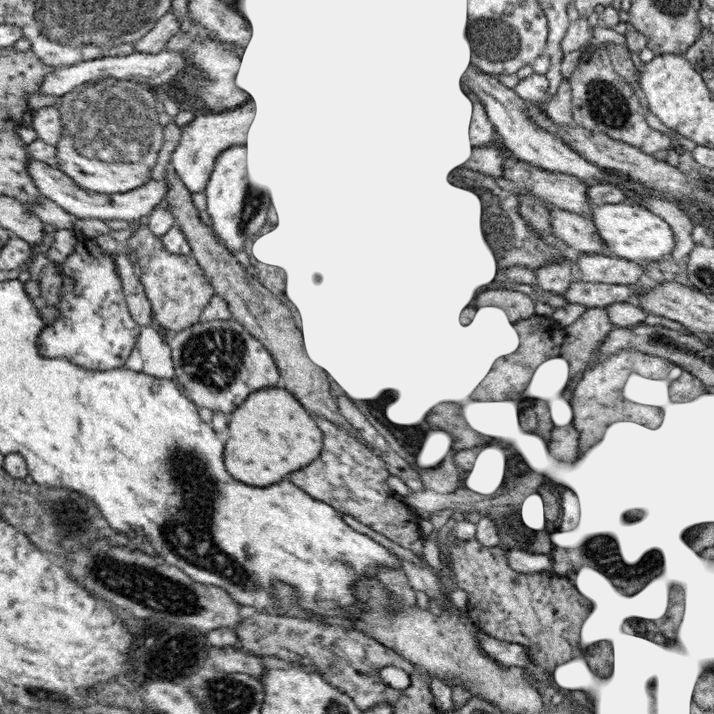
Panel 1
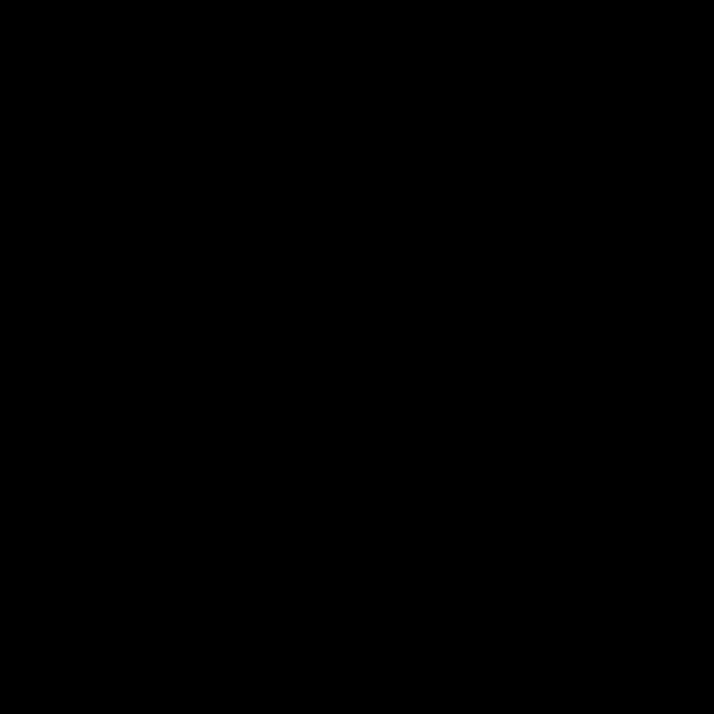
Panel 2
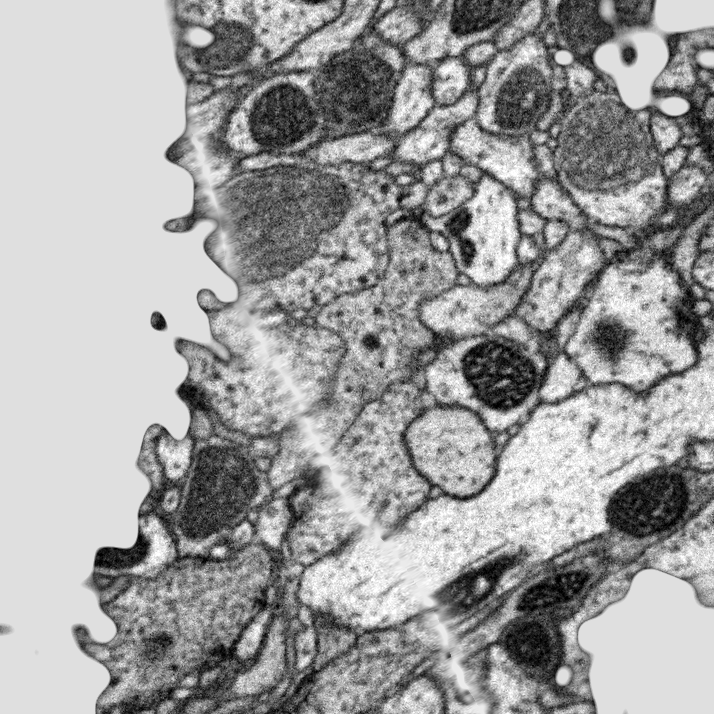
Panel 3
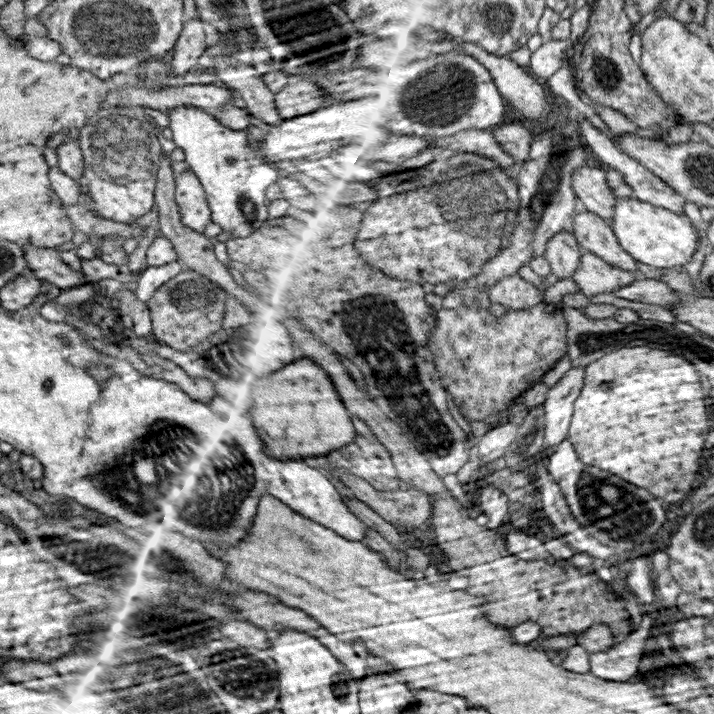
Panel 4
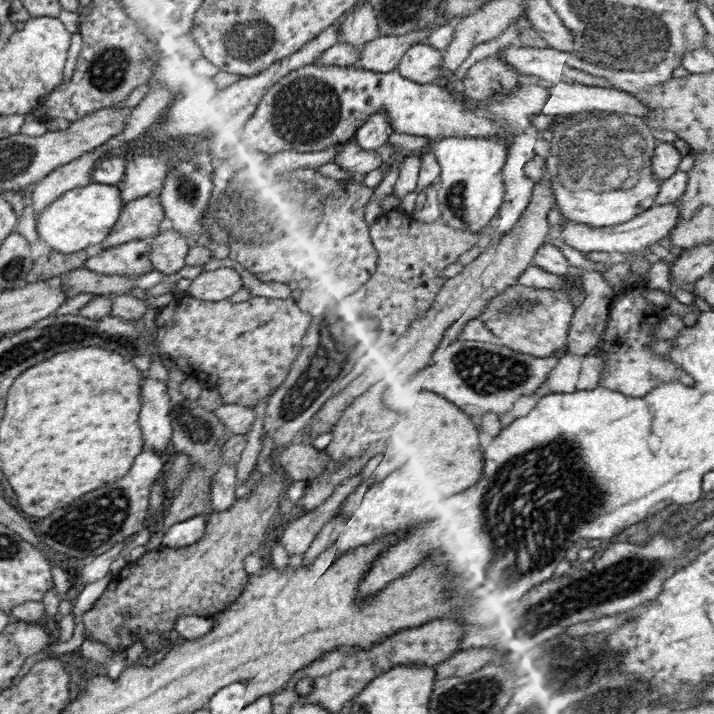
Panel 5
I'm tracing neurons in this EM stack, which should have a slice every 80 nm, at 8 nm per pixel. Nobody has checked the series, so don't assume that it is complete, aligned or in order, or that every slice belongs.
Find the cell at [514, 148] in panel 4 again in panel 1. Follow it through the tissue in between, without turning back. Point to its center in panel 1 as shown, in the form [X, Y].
[486, 159]

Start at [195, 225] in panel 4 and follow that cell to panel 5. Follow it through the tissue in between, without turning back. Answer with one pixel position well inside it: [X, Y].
[312, 108]

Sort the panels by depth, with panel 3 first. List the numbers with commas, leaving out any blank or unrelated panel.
3, 1, 5, 4

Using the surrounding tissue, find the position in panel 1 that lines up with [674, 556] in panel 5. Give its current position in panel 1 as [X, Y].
[50, 545]

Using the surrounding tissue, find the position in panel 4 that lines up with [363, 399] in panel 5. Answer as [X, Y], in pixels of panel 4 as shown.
[369, 438]

